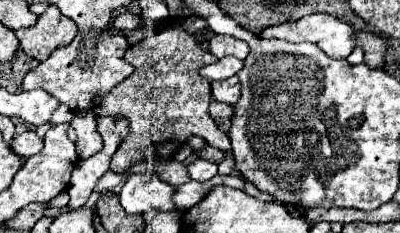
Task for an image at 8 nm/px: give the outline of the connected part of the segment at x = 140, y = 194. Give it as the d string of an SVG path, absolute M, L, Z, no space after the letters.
M128 174L126 184L120 192L120 204L128 214L144 214L144 212L150 212L150 210L172 212L172 210L176 210L176 202L172 198L174 192L176 192L176 188L162 182L156 174Z

